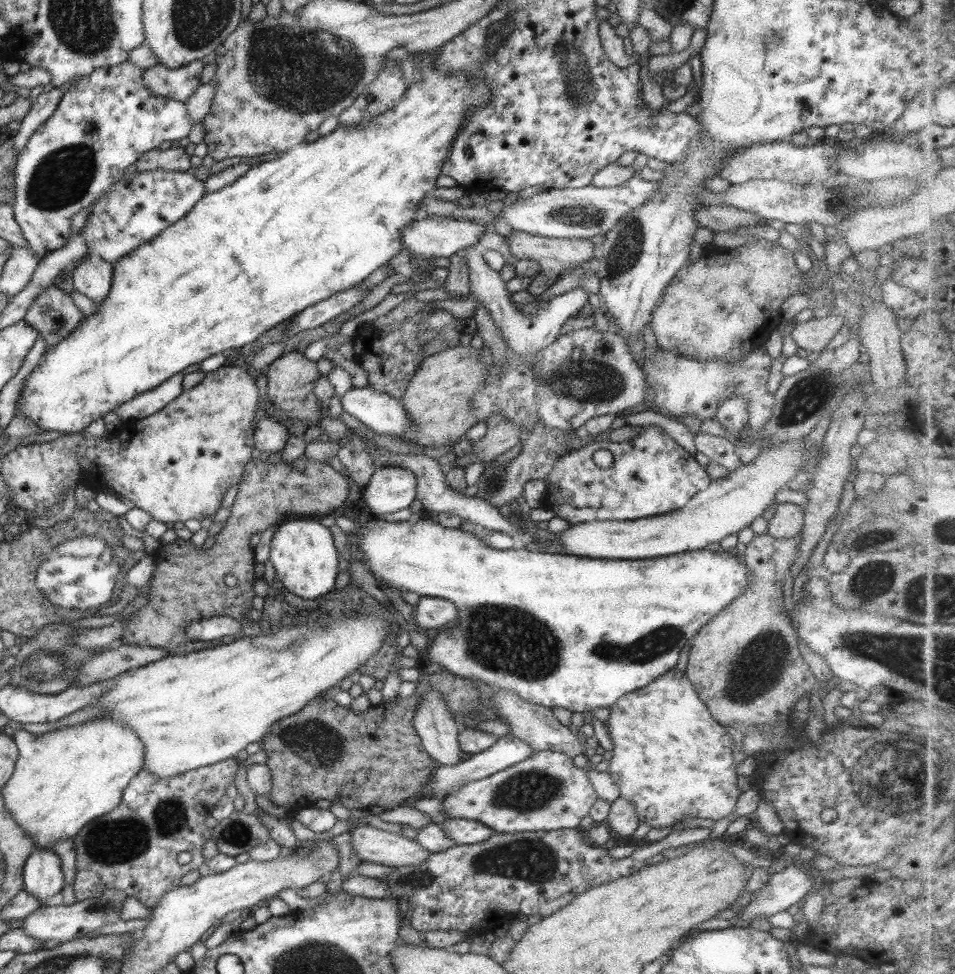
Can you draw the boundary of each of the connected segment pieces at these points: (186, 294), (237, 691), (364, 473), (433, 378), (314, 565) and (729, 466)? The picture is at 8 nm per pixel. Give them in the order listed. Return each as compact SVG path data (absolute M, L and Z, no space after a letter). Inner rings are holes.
M432 67L425 76L415 77L393 108L387 108L385 112L371 116L369 120L365 118L359 124L338 124L330 134L319 136L315 142L296 144L274 160L251 165L235 182L219 188L218 191L205 193L183 218L163 228L157 236L141 243L117 261L109 294L96 304L95 314L83 316L78 327L59 340L50 350L46 350L40 362L25 378L16 399L15 416L35 424L45 432L79 433L91 422L98 418L102 419L117 406L129 402L142 392L156 388L186 367L201 363L208 356L245 347L275 324L288 320L293 314L300 313L304 308L320 303L321 300L343 292L355 284L360 284L373 270L386 264L403 248L401 229L418 218L421 201L435 188L435 180L441 174L441 165L447 159L458 128L471 109L483 107L487 101L491 101L491 90L485 82L467 80L467 76L459 72L445 76L445 72L439 72L437 68Z
M391 604L385 608L385 613L383 619L362 615L341 617L333 619L328 624L331 628L325 630L308 630L307 627L279 629L263 636L240 637L215 647L205 644L201 650L185 650L183 655L167 655L121 673L119 679L91 706L99 708L98 718L117 720L135 732L143 744L142 770L147 770L159 780L235 758L235 754L247 744L263 739L273 723L294 715L311 699L319 698L327 688L339 685L346 676L357 676L359 667L383 646L390 624L403 625Z
M359 436L352 437L349 443L339 447L336 457L345 467L348 480L355 482L362 491L376 469L363 441L359 439Z
M469 346L448 348L420 362L412 379L408 381L403 397L399 399L408 420L415 425L411 431L400 434L402 440L421 448L462 444L465 432L477 424L470 405L473 394L486 378L484 365L477 360L478 352Z
M292 519L289 521L280 522L273 532L270 540L269 562L271 562L276 580L291 594L299 596L305 600L311 600L321 597L334 588L335 577L339 569L337 568L337 549L333 545L333 538L329 529L312 519Z
M699 432L693 434L693 442L697 451L707 456L708 460L723 466L728 471L739 468L739 457L733 451L735 441L731 438L713 436Z

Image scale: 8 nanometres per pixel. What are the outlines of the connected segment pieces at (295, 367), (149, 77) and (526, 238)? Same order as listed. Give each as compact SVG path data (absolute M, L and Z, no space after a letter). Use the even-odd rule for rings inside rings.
M297 351L279 356L271 364L265 367L263 374L267 377L267 401L279 411L279 415L289 419L305 421L307 427L317 426L321 416L318 412L313 384L316 378L321 376L316 370L316 363L306 360Z
M200 59L191 60L181 68L165 68L157 63L143 71L143 86L156 96L169 96L184 103L199 87L201 70L204 64Z
M517 230L511 231L507 235L507 248L509 248L509 254L514 260L533 260L540 266L540 279L542 284L552 285L563 272L570 271L571 268L584 263L590 262L592 258L598 256L598 249L593 246L593 242L590 239L583 238L545 238L545 236L535 236L533 234L525 234L525 232L519 232Z

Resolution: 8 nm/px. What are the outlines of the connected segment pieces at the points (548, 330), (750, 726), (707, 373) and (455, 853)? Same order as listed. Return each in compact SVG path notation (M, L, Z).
M478 245L469 246L457 252L465 266L469 268L468 286L471 288L472 296L476 296L484 308L489 312L497 329L501 331L503 341L507 350L512 354L524 358L524 356L534 356L535 352L546 348L551 344L555 337L559 335L561 324L569 318L569 316L580 316L580 308L587 302L588 293L581 287L575 287L569 292L552 296L545 302L535 304L535 312L531 314L522 314L519 307L510 300L505 290L505 283L501 281L499 275L487 266L481 257L481 250Z
M769 534L753 535L740 558L747 567L747 588L743 588L743 592L735 600L731 600L731 604L719 614L711 616L691 639L684 674L713 720L722 727L735 728L743 734L740 750L745 756L756 756L763 749L771 750L771 743L755 734L755 730L769 730L771 726L783 728L797 698L809 694L816 681L799 652L798 639L791 626L788 610L783 604L781 590L784 576L790 574L789 567L799 556L799 539L801 534L781 539Z
M656 348L653 354L653 362L644 359L641 352L640 355L643 363L643 371L645 372L647 383L651 386L653 391L653 403L655 404L655 410L666 413L667 417L671 417L675 420L680 418L697 418L703 420L709 416L714 416L717 408L724 402L721 396L725 395L725 389L727 387L735 387L734 392L729 392L728 398L744 398L746 400L746 412L747 412L747 425L743 427L742 436L738 439L738 442L744 440L745 437L755 436L761 428L767 423L772 412L774 404L774 396L767 392L766 383L768 379L768 371L771 368L772 358L769 357L765 350L757 349L753 350L746 358L746 360L727 365L718 361L704 361L699 363L695 360L686 360L683 357L675 357L670 353L663 353L659 348Z
M691 825L688 830L670 832L659 841L653 840L652 844L637 848L628 857L613 860L603 848L588 845L584 832L578 828L511 834L493 832L491 837L484 842L451 846L445 851L429 854L418 864L395 868L381 882L388 889L386 899L394 899L396 904L397 902L410 902L408 914L411 928L421 930L421 932L456 930L465 934L465 930L475 928L481 920L489 918L491 914L495 916L495 910L499 918L505 918L507 914L513 914L513 918L521 914L523 916L533 914L539 914L541 917L549 916L572 902L575 896L582 894L585 890L639 871L646 866L647 859L659 855L662 850L676 849L693 843L701 844L702 840L708 838L709 833L709 829Z

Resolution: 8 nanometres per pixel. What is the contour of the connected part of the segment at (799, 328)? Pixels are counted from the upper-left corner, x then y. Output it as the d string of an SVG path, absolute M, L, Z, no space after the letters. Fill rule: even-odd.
M838 310L823 318L796 323L790 333L791 338L802 354L822 353L831 338L836 337L844 319Z

